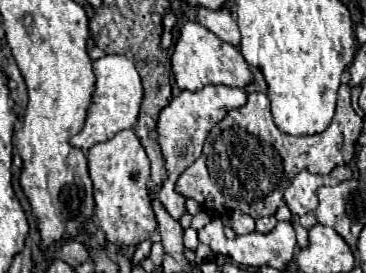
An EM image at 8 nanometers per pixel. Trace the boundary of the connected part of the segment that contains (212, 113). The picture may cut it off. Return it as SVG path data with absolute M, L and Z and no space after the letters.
M207 85L197 93L191 91L181 91L177 97L171 99L167 107L161 109L159 119L157 119L157 143L161 145L161 153L165 159L165 169L167 169L167 179L161 187L155 187L149 191L151 201L159 201L167 213L173 219L179 219L185 213L185 199L173 191L177 177L197 159L201 157L203 143L209 135L209 131L231 111L237 107L243 107L247 101L247 95L243 89L235 87L225 87L225 85Z

